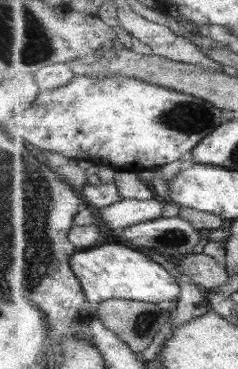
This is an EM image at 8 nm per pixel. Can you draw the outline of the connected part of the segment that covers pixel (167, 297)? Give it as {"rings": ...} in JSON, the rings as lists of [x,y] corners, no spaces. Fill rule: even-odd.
{"rings":[[[110,243],[96,249],[80,249],[71,258],[71,267],[81,280],[87,299],[95,305],[112,299],[126,299],[174,306],[181,295],[181,284],[178,284],[176,276],[148,255],[126,245]]]}

